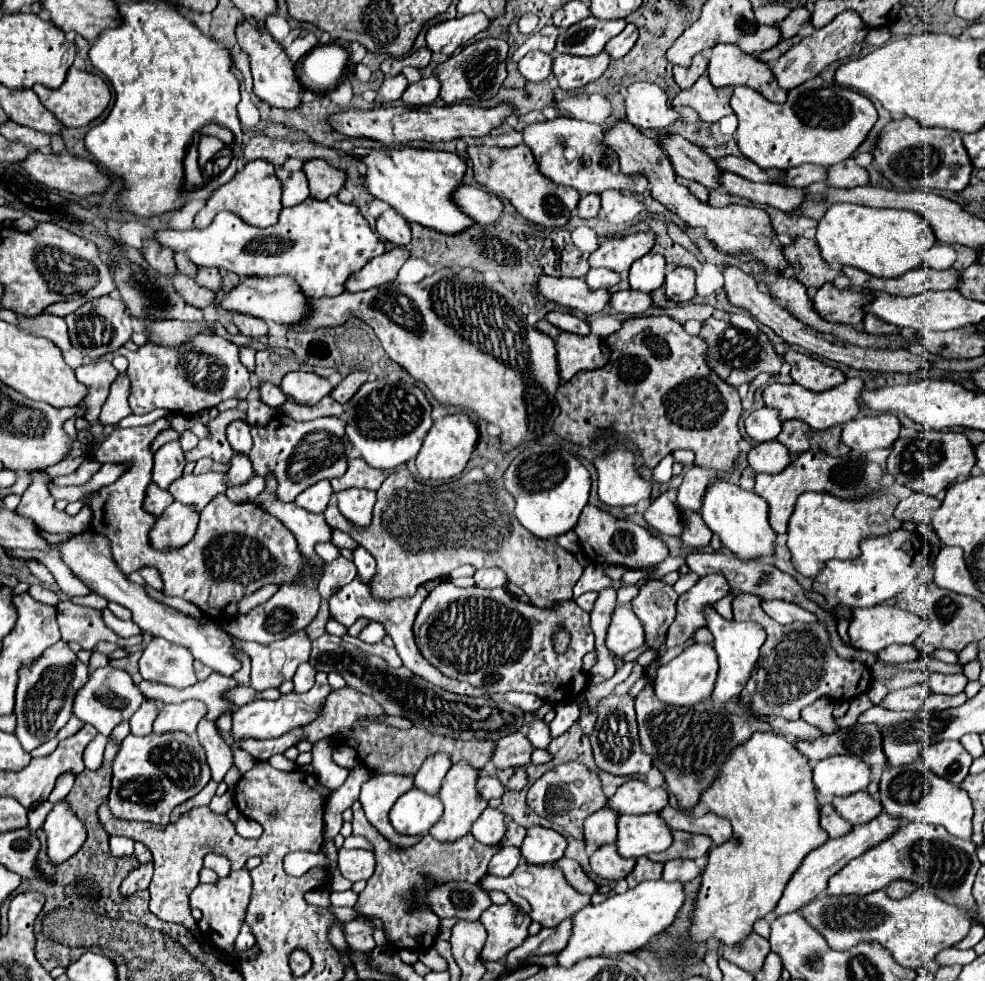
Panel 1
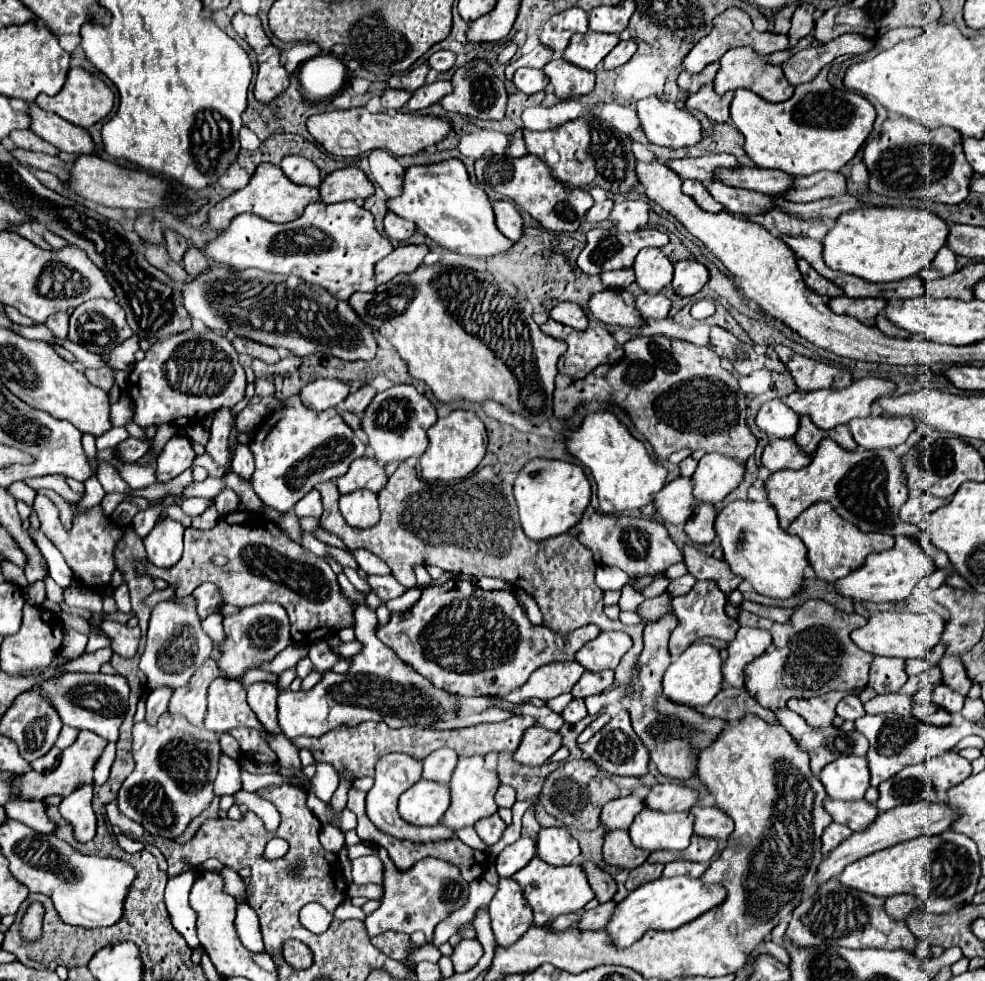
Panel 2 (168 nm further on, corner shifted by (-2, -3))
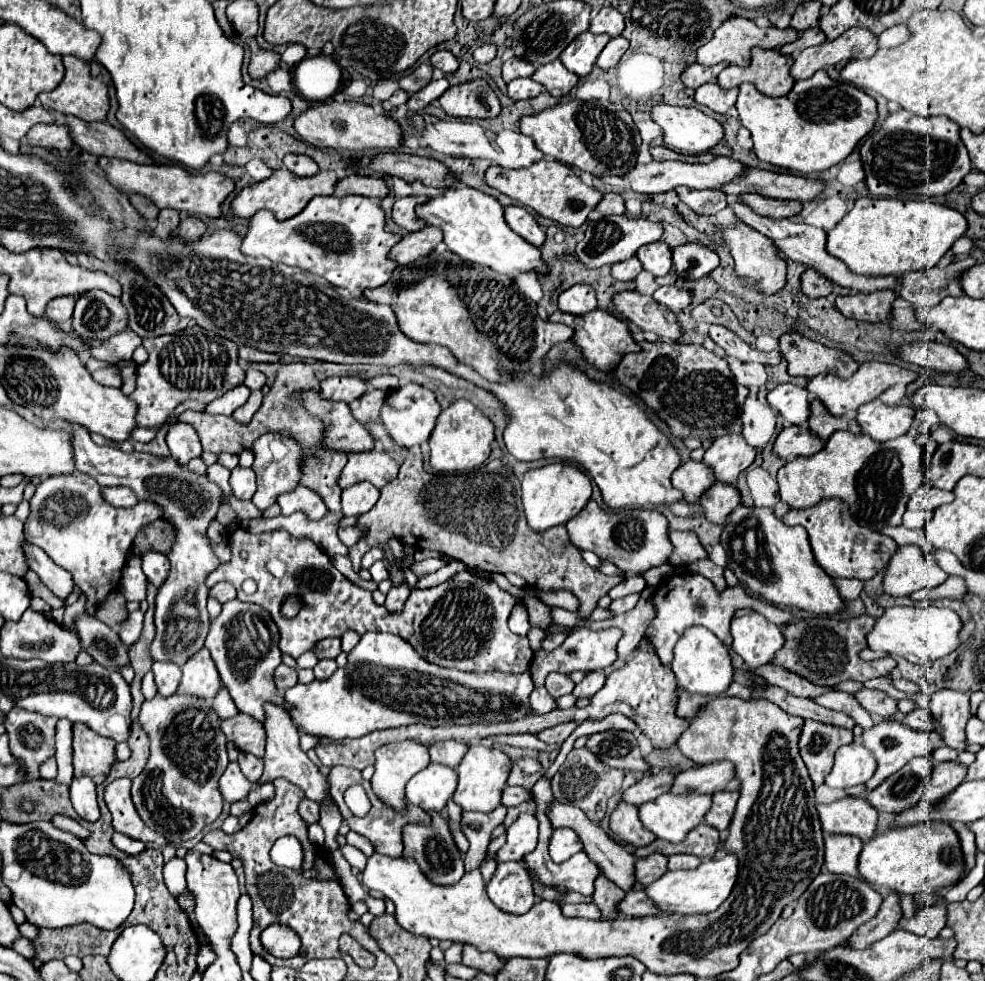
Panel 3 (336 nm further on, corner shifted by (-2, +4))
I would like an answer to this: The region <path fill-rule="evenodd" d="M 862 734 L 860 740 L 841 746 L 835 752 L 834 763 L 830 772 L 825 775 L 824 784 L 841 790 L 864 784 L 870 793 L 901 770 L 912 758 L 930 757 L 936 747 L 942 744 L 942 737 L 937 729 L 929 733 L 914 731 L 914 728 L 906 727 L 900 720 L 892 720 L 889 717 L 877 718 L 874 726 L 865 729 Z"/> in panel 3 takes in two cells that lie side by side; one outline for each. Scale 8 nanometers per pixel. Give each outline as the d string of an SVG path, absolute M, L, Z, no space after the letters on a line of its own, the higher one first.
M889 717L885 719L877 718L874 721L874 726L865 729L862 734L860 740L865 748L873 753L877 764L876 772L864 784L869 793L895 772L901 770L912 758L930 757L931 753L936 751L936 747L942 744L942 737L937 729L929 733L914 731L914 728L906 727L906 724L903 724L900 720L892 720Z
M861 740L841 746L834 754L834 763L825 775L824 784L831 788L851 788L866 784L876 772L876 759Z

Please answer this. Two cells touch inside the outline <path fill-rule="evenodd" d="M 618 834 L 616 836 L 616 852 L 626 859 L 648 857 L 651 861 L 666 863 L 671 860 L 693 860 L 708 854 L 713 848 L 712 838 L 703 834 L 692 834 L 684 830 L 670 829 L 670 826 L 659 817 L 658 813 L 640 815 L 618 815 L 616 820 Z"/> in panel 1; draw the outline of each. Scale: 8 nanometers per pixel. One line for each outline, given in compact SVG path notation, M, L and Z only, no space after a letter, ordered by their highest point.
M658 813L618 815L616 852L626 859L661 853L672 843L672 829Z
M684 830L672 831L672 843L669 848L661 853L648 855L651 861L666 863L671 860L683 859L693 860L708 854L713 848L712 838L703 834L692 834Z

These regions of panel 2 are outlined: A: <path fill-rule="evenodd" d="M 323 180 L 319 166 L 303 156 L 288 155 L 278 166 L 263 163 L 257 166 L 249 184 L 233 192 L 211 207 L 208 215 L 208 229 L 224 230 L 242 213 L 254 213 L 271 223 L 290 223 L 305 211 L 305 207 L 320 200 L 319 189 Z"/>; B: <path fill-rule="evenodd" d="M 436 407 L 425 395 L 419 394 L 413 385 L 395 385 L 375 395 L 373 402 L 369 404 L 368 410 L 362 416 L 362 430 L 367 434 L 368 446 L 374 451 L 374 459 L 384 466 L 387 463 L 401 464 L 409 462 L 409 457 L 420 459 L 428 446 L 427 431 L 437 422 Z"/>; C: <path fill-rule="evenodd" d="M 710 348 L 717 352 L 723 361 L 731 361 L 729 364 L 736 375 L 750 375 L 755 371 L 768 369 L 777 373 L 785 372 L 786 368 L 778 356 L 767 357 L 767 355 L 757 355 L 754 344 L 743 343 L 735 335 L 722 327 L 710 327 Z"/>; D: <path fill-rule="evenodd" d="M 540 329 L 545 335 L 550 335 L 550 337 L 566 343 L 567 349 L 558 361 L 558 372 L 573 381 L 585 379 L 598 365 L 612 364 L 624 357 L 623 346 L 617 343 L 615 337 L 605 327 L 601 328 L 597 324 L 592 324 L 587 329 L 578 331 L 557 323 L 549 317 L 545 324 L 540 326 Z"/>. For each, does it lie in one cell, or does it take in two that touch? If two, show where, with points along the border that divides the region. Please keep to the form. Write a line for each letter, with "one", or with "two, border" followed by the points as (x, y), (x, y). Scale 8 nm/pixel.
A: two, border (277, 166), (285, 175), (298, 184), (317, 188)
B: one
C: one
D: one

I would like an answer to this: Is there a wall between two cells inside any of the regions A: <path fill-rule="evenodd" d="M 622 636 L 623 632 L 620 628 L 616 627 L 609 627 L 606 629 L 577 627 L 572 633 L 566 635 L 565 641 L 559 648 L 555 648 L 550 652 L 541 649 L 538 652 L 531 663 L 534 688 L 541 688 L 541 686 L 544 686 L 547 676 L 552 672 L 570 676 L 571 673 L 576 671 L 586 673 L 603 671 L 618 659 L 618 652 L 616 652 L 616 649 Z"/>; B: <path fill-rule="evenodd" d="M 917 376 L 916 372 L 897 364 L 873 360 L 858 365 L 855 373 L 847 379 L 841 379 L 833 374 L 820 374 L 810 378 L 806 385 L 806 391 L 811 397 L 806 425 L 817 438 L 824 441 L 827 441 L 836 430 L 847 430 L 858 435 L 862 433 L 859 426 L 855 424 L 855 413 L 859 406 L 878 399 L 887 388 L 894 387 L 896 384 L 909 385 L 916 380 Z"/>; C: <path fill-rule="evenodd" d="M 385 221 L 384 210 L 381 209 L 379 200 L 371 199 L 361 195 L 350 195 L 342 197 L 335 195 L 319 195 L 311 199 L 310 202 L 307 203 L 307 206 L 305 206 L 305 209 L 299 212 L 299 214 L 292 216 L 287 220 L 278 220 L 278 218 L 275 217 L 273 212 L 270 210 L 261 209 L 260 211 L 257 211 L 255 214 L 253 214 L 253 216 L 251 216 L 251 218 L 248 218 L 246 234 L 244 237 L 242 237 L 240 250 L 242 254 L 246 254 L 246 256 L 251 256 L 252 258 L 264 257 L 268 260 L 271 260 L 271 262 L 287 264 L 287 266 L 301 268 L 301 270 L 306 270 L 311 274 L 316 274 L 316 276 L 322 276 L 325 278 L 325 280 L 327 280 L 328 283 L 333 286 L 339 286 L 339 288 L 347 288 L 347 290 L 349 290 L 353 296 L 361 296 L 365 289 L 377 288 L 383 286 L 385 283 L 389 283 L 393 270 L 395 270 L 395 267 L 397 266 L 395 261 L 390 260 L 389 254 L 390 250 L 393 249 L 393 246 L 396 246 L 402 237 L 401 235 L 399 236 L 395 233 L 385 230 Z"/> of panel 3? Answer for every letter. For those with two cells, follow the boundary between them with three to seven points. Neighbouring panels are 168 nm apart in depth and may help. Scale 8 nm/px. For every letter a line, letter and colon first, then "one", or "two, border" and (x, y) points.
A: one
B: two, border (811, 398), (818, 399), (832, 415), (854, 414)
C: one

